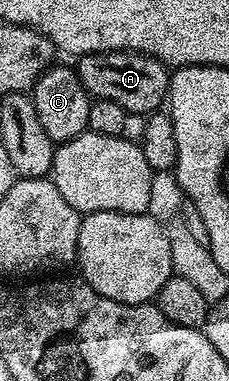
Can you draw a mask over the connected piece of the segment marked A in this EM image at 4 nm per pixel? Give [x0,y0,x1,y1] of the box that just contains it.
[75,49,170,116]

